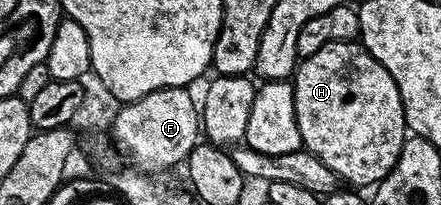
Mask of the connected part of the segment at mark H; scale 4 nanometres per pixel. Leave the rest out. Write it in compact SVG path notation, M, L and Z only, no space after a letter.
M331 42L298 63L291 83L304 151L315 154L346 185L380 184L395 166L407 138L395 78L360 43Z

